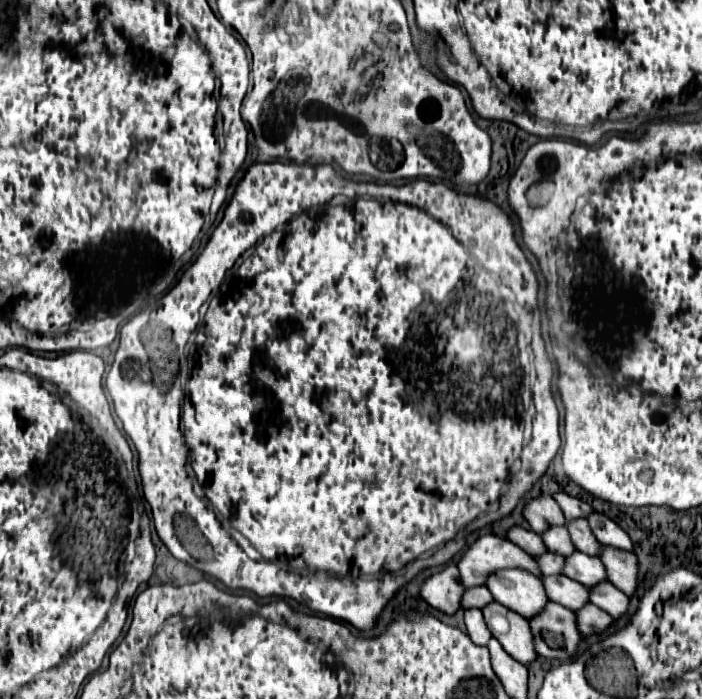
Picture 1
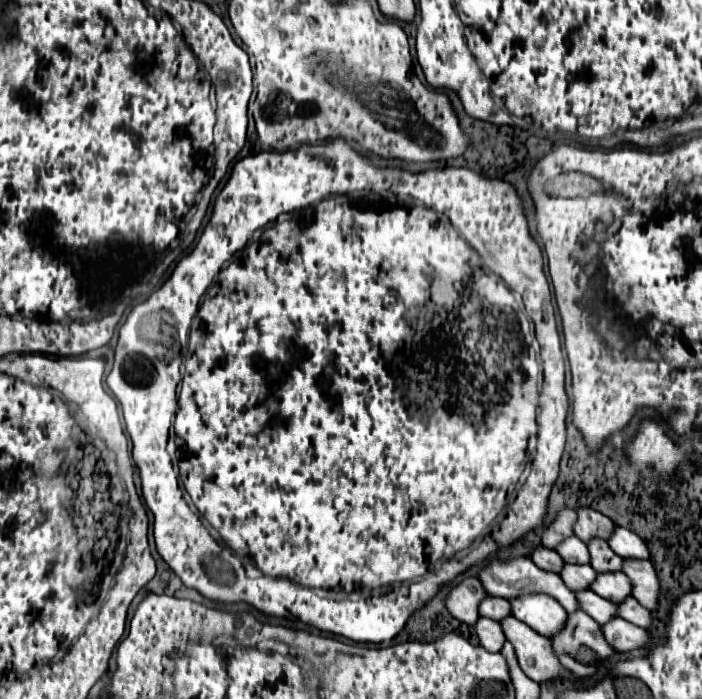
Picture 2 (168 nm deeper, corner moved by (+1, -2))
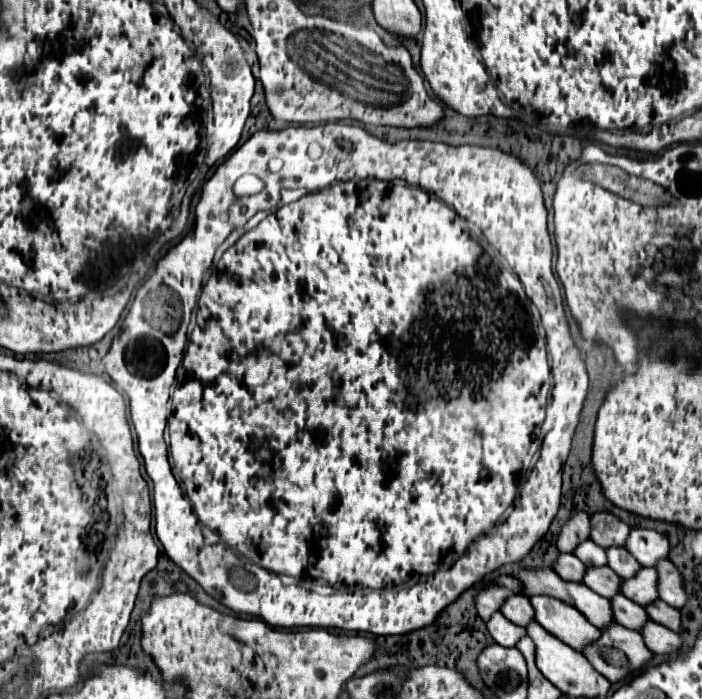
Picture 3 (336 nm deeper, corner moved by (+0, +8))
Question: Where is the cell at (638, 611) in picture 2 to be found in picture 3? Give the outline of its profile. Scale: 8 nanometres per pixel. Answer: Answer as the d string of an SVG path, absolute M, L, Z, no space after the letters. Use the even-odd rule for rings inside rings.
M660 599L648 603L644 609L652 621L656 621L656 623L672 629L672 631L680 631L680 611L678 609L666 605Z

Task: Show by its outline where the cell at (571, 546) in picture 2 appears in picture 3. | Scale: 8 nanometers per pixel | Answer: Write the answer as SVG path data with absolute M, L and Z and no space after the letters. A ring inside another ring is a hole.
M586 539L582 541L576 549L574 555L584 563L584 565L606 565L606 553L602 547L598 547L594 541Z

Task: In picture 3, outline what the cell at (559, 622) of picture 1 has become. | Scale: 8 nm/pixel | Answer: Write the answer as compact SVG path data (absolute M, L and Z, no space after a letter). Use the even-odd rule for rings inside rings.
M610 623L602 629L600 639L586 645L582 653L590 665L612 683L634 675L634 671L640 671L652 657L640 633L618 623Z

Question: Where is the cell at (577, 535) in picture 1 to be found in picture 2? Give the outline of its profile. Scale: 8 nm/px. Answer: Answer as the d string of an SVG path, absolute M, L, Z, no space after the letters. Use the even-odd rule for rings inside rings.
M593 539L587 547L589 547L589 553L591 553L591 567L597 573L611 573L611 571L623 569L623 559L611 551L607 541Z

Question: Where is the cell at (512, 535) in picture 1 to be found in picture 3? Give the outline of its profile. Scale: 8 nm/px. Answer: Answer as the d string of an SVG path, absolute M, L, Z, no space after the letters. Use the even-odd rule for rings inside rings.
M560 553L554 563L554 571L566 581L582 581L584 569L584 563L580 563L580 559L572 553Z

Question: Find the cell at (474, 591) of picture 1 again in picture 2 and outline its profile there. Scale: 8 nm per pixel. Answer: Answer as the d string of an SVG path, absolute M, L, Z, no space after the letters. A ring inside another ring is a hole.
M487 597L481 603L479 611L481 611L483 617L499 621L499 619L505 619L507 615L511 615L511 603L507 599L503 599L503 597Z

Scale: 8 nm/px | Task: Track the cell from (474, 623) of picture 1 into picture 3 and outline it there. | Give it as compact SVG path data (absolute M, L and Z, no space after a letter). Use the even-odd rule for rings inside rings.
M496 611L490 621L486 623L492 639L502 645L502 647L514 647L516 641L526 635L526 629L520 627L520 625L514 625L512 621L508 621L500 611Z

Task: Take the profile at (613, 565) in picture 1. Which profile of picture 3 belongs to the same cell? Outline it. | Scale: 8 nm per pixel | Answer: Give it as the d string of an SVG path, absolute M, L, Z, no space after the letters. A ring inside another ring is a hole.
M660 559L654 569L658 571L658 597L676 609L682 609L686 593L682 587L680 571L668 559Z

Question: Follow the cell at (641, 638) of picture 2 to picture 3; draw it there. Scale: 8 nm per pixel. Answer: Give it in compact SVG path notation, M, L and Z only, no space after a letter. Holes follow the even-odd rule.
M646 621L644 627L640 629L640 635L644 637L646 647L652 653L674 653L682 645L682 639L676 631L670 631L664 625L658 625L654 621Z

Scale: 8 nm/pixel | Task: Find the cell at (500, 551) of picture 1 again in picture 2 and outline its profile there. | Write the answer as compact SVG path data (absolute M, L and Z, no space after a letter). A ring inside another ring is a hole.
M519 557L519 559L511 559L511 561L489 561L489 565L481 571L479 575L483 587L487 589L489 595L495 595L495 597L505 597L505 599L517 599L521 595L531 595L531 593L545 593L545 595L551 595L553 599L557 599L567 613L571 611L579 611L579 601L575 599L575 591L571 591L563 579L559 579L557 573L549 573L549 571L543 571L539 569L531 559L527 557Z

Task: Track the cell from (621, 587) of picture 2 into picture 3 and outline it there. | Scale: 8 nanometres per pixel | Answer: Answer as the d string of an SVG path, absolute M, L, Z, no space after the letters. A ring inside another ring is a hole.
M640 567L638 573L620 583L620 593L638 605L646 605L648 601L656 601L656 571L652 567Z

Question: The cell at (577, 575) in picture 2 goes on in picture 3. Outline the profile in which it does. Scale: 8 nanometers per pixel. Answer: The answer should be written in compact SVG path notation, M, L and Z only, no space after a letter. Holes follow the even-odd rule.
M606 565L604 567L586 567L582 581L602 597L616 595L618 587L620 587L620 577Z

